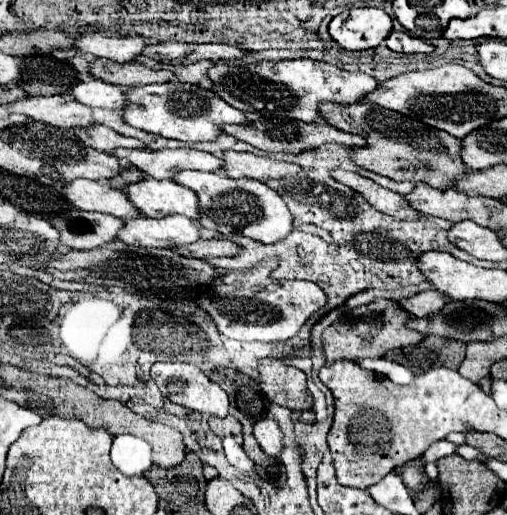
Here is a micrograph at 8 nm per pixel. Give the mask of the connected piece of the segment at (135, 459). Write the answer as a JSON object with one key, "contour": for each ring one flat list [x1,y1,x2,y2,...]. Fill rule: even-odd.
{"contour":[[121,434,113,440,110,458,117,470,125,476,143,476,151,470,151,446,137,436]]}

